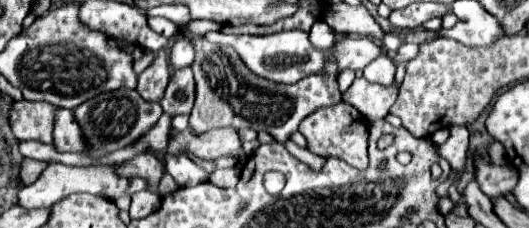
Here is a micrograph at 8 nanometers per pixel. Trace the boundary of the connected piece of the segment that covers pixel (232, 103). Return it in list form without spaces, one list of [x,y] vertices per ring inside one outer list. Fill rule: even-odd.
[[[198,38],[194,42],[196,48],[196,104],[190,114],[190,130],[192,134],[204,134],[212,128],[252,128],[252,130],[266,130],[272,134],[278,142],[286,142],[288,136],[298,128],[298,124],[314,114],[320,108],[334,106],[342,102],[342,92],[338,90],[338,82],[334,78],[334,62],[328,62],[326,66],[326,78],[320,74],[312,74],[310,78],[304,78],[298,84],[276,84],[272,80],[256,76],[248,66],[242,62],[242,58],[236,54],[230,46],[216,48],[208,44],[204,38]],[[216,52],[216,64],[202,64],[206,58]]]

